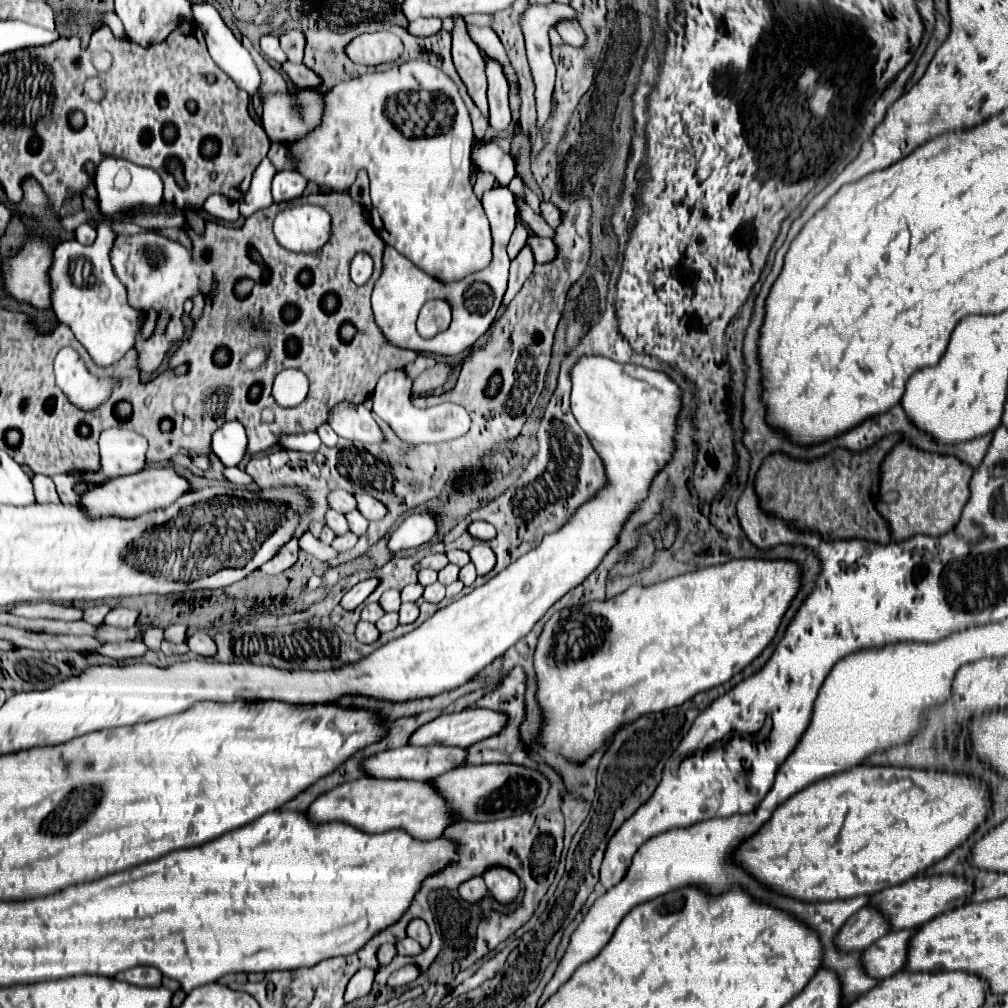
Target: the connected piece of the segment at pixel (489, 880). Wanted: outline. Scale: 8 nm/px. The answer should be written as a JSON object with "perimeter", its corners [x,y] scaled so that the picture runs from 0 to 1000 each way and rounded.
{"perimeter":[[[488,858],[480,864],[478,872],[482,874],[484,884],[496,894],[496,896],[506,896],[512,892],[514,884],[516,884],[516,874],[514,870],[498,858]]]}

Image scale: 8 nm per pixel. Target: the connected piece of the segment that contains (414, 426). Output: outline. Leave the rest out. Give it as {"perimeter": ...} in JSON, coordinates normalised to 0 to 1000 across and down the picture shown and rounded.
{"perimeter":[[[389,368],[383,370],[381,374],[377,374],[371,390],[369,390],[369,408],[379,414],[389,428],[395,432],[395,436],[399,436],[405,441],[417,441],[417,439],[437,439],[437,438],[444,438],[444,436],[452,436],[456,432],[460,432],[464,428],[466,422],[460,424],[452,424],[452,422],[423,422],[423,420],[413,420],[413,404],[407,398],[407,376],[403,374],[401,368]]]}

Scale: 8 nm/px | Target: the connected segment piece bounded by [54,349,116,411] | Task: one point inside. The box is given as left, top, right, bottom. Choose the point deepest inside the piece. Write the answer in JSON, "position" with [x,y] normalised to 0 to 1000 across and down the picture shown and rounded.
{"position":[86,388]}

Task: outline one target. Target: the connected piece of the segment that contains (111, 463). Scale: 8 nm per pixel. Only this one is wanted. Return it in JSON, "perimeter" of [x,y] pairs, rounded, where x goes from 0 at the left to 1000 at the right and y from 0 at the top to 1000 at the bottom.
{"perimeter":[[[111,424],[99,432],[99,453],[101,463],[97,467],[83,467],[81,473],[87,479],[103,479],[115,473],[123,473],[143,465],[143,451],[147,439],[141,432],[123,426]]]}

